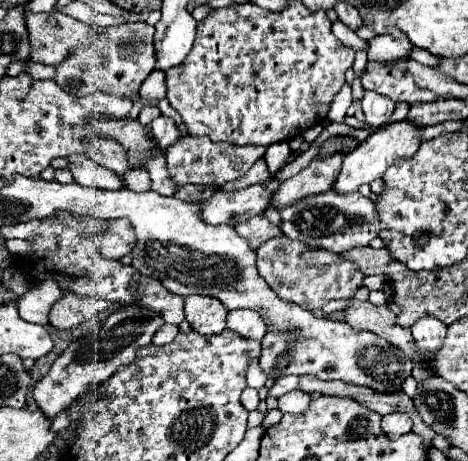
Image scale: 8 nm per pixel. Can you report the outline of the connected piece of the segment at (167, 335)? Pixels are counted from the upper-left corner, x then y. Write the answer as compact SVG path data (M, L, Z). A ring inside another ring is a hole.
M162 325L156 333L154 333L154 337L152 337L152 341L158 345L166 345L166 343L170 343L174 337L176 337L176 333L178 333L178 325Z

